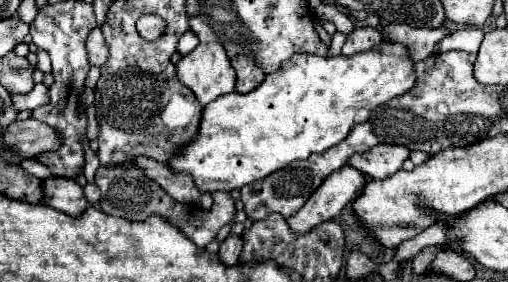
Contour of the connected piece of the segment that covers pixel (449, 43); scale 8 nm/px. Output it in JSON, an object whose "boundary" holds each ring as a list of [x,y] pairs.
{"boundary":[[[461,28],[453,30],[447,38],[435,44],[435,52],[449,52],[449,50],[465,50],[475,54],[483,40],[481,28]]]}

